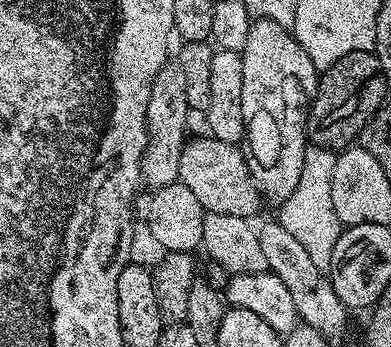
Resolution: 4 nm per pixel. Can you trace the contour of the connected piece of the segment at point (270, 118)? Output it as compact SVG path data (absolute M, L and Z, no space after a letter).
M252 20L247 42L242 49L243 66L241 67L241 107L247 124L245 134L245 156L251 177L260 194L274 203L281 203L293 195L297 179L301 179L301 163L305 163L305 151L309 148L307 140L307 111L310 109L315 93L319 89L320 74L313 67L309 55L297 43L294 32L281 23Z

